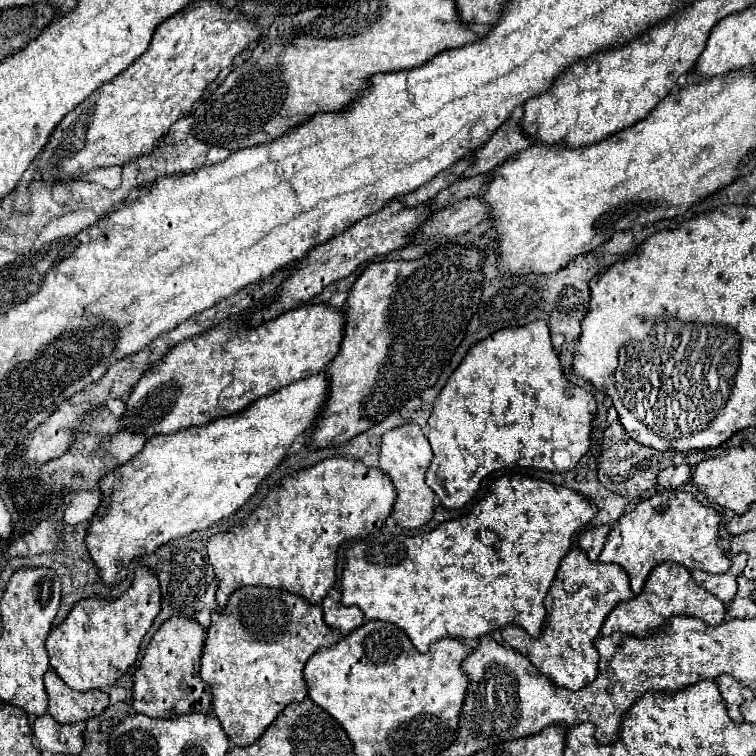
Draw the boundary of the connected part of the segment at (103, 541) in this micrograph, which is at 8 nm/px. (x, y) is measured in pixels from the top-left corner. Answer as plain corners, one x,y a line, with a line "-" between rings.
319,372
311,378
285,386
275,394
263,396
261,400
253,402
251,406
233,416
217,418
205,428
195,426
167,436
153,436
135,458
109,472
99,484
103,492
103,502
93,514
85,538
89,554
95,566
99,568
103,582
121,582
127,576
127,568
133,558
151,554
155,548
167,544
173,538
187,536
195,530
213,528
215,524
221,524
221,520
233,516
255,496
261,482
271,476
273,470
281,464
293,440
313,428
319,412
327,402
327,396
329,378
325,376
325,372

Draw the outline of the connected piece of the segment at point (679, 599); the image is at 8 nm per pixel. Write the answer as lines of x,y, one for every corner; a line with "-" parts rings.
663,562
649,574
645,588
641,590
639,596
635,596
629,602
621,602
613,608
613,612
607,616
607,620
601,628
601,634
609,636
613,632
625,632
625,634
635,634
635,636
643,638
643,636
649,636
651,632
655,632
667,618
671,618
675,614
695,616
695,618
701,618
705,624
717,626
725,620
725,606
719,602
719,598
715,598
707,590
699,588
693,582
693,578
685,566
679,566
677,562

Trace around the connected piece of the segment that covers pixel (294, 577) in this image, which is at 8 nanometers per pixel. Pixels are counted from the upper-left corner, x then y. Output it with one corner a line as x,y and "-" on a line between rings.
343,456
327,458
311,468
297,472
283,480
281,488
273,488
259,508
229,532
219,532
209,538
207,554
219,578
217,602
223,608
229,596
243,586
267,586
297,592
311,604
321,602
335,584
335,560
337,548
345,540
363,538
369,532
377,532
389,518
395,502
395,488
391,478
381,468
367,468
361,460
349,460

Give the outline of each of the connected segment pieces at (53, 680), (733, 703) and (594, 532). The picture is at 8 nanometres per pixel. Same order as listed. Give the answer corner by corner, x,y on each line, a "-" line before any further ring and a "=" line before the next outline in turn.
53,668
45,674
45,690
49,696
47,712
61,724
85,722
91,716
101,714
109,706
109,696
103,690
77,692
71,690
=
721,674
715,678
717,682
717,688
725,700
725,708
727,708
727,714
733,722
743,722
743,716
739,712
739,706
745,702
745,700
753,700
753,692
749,688
745,688
743,684
739,684
737,680
733,680
731,676
727,674
=
609,526
589,528
589,530
583,530
579,534
579,546
587,552
591,562
597,562
601,550
603,550
603,544
607,540
607,534
609,534

